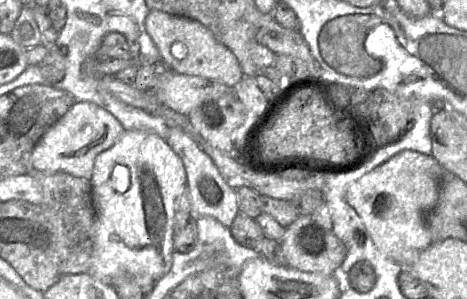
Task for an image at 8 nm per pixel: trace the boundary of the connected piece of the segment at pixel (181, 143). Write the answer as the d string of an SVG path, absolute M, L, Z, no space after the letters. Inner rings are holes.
M170 127L166 142L182 160L185 168L186 183L191 198L191 218L197 220L204 216L210 216L230 228L235 216L240 212L236 190L228 184L212 159L202 150L196 140L185 131Z

